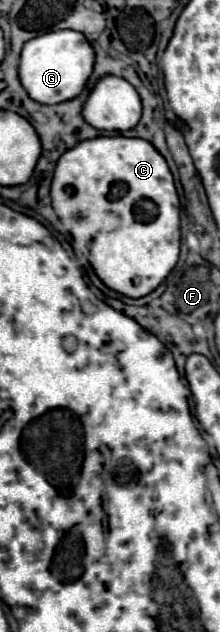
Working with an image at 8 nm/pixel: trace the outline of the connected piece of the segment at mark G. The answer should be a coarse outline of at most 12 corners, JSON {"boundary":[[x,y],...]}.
{"boundary":[[83,33],[25,43],[19,79],[39,103],[75,99],[93,73]]}

